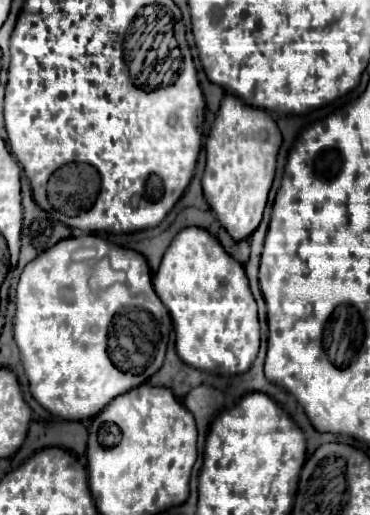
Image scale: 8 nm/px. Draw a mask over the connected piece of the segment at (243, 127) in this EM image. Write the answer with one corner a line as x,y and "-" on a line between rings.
225,95
205,141
207,165
203,193
217,221
233,241
247,239
261,223
267,193
275,179
275,161
281,147
281,131
263,109
247,107
239,97

